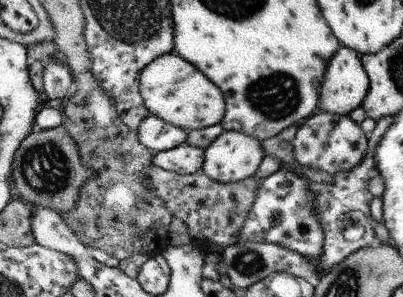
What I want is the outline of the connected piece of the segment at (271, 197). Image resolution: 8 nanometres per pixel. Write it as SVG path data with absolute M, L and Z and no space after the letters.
M280 169L264 179L240 232L241 242L264 242L295 251L316 266L323 251L323 231L312 206L314 198L301 175Z

